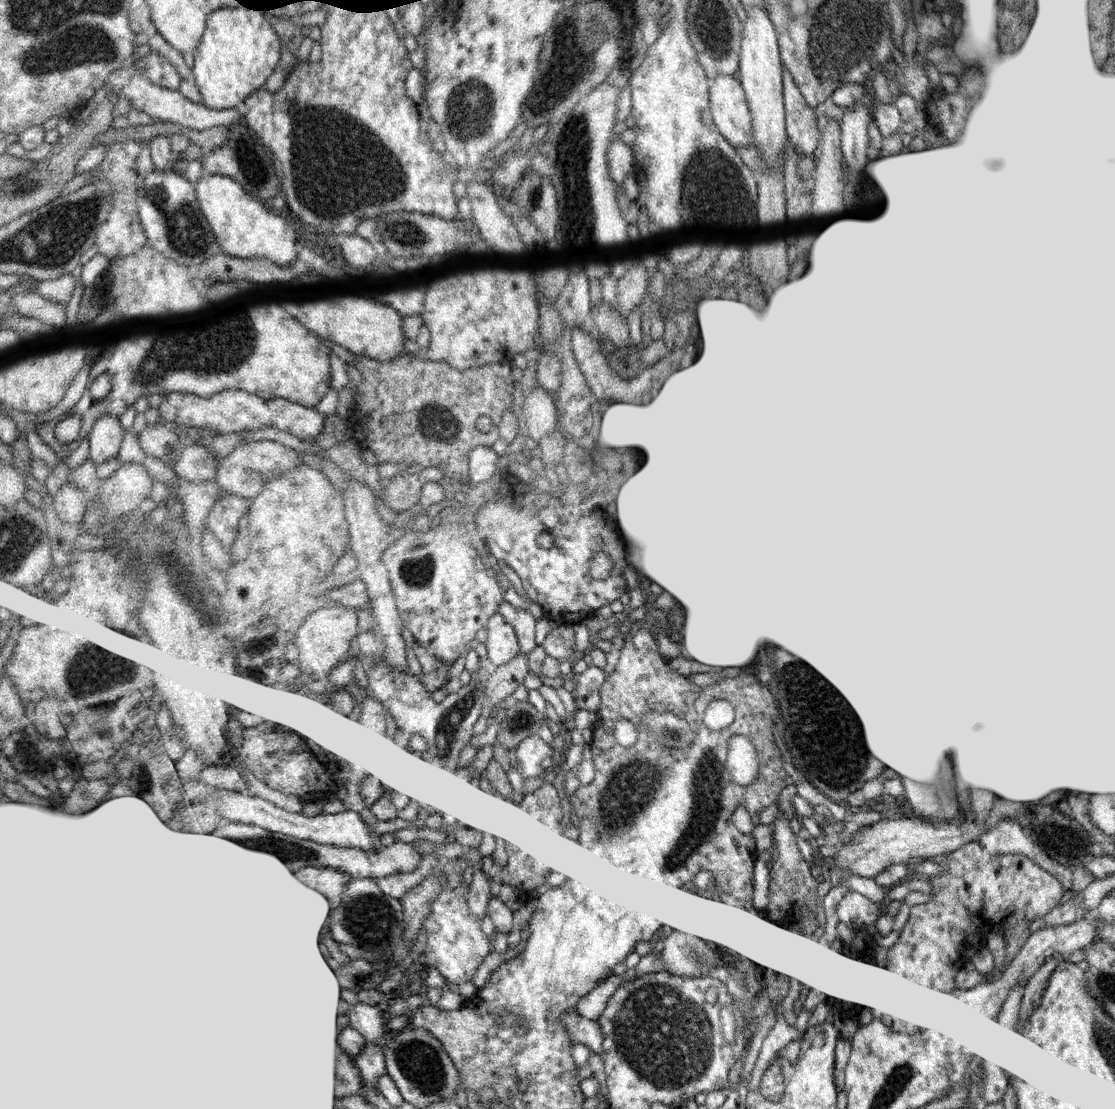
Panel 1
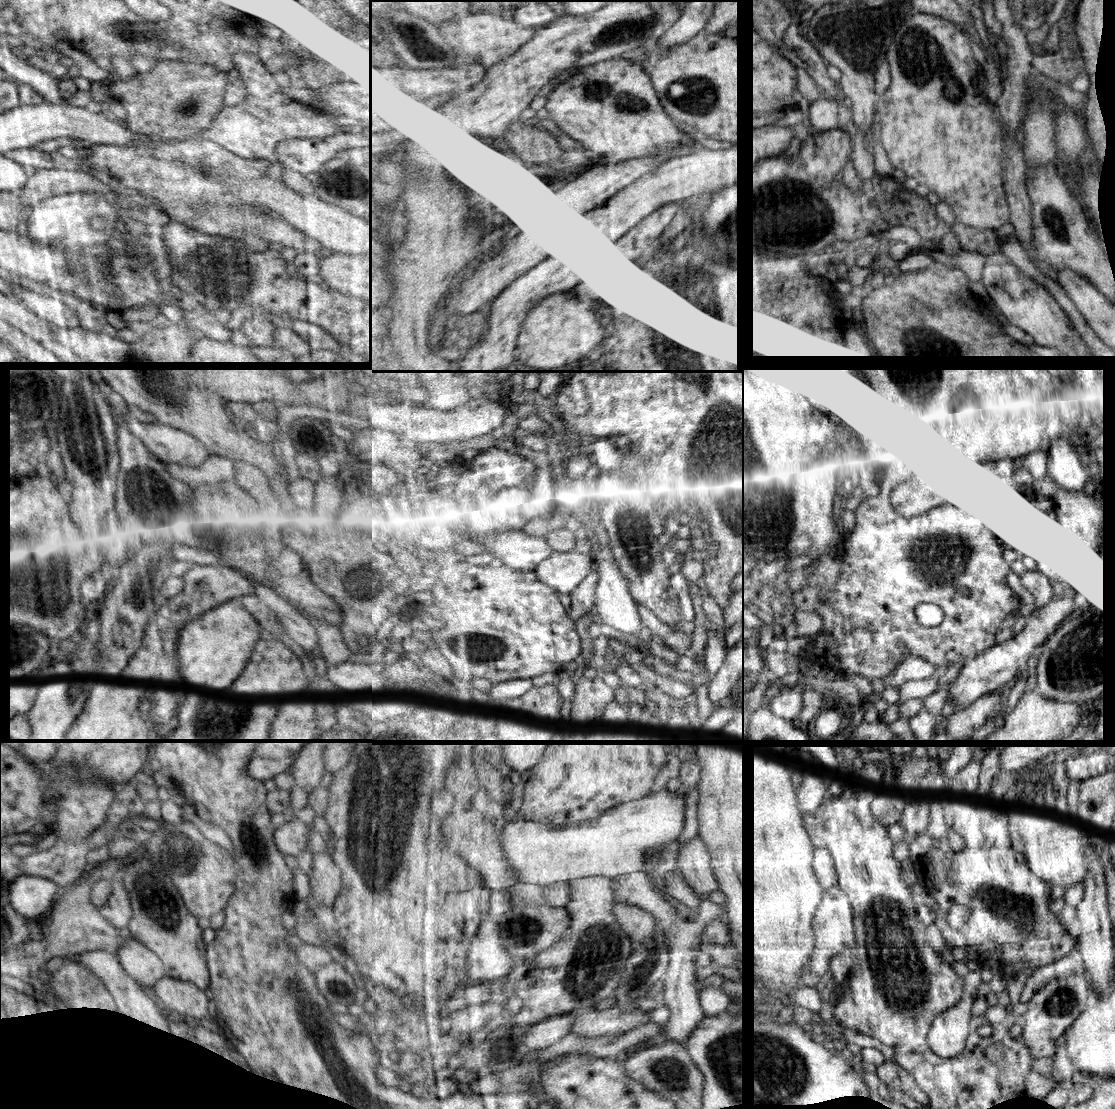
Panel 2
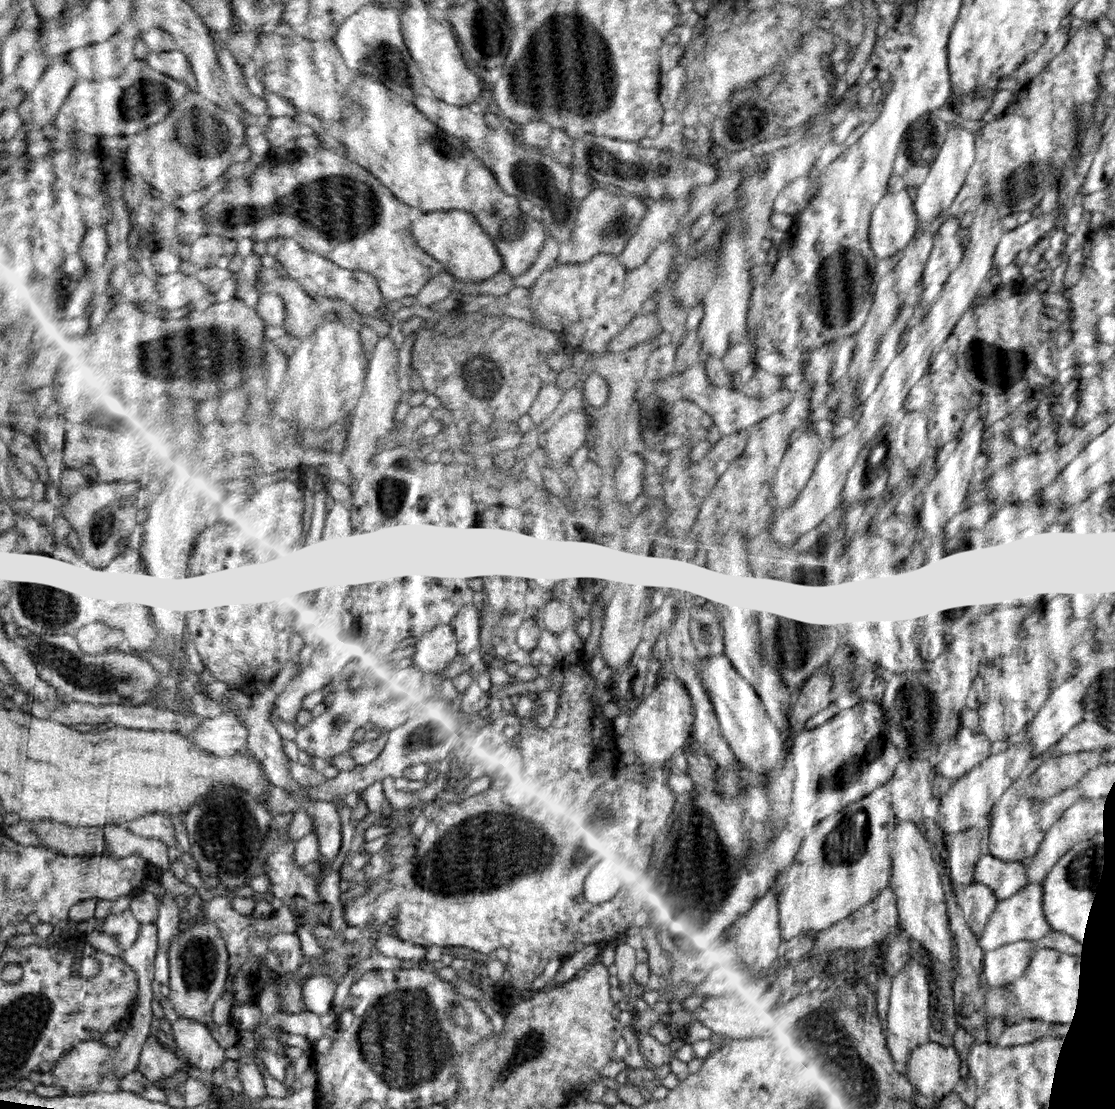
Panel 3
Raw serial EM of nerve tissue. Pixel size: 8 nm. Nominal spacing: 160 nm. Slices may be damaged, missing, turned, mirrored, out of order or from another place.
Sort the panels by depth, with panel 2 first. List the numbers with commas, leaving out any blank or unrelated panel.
2, 3, 1

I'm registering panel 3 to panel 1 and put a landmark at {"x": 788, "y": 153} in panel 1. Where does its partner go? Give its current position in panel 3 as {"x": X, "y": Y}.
{"x": 927, "y": 260}

